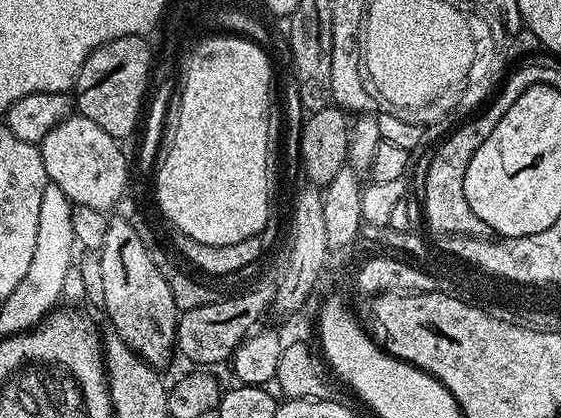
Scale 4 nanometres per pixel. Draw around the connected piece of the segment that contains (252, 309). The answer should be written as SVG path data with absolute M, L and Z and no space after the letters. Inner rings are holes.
M271 280L271 282L265 282L258 290L249 290L246 294L237 294L234 298L225 298L225 296L218 297L217 301L211 304L203 304L203 308L191 308L184 311L177 319L177 341L175 343L176 349L179 354L182 354L189 362L194 362L194 367L197 368L213 368L216 362L221 362L230 359L246 337L251 334L253 325L260 320L265 314L265 309L268 306L274 305L277 296L277 282Z

